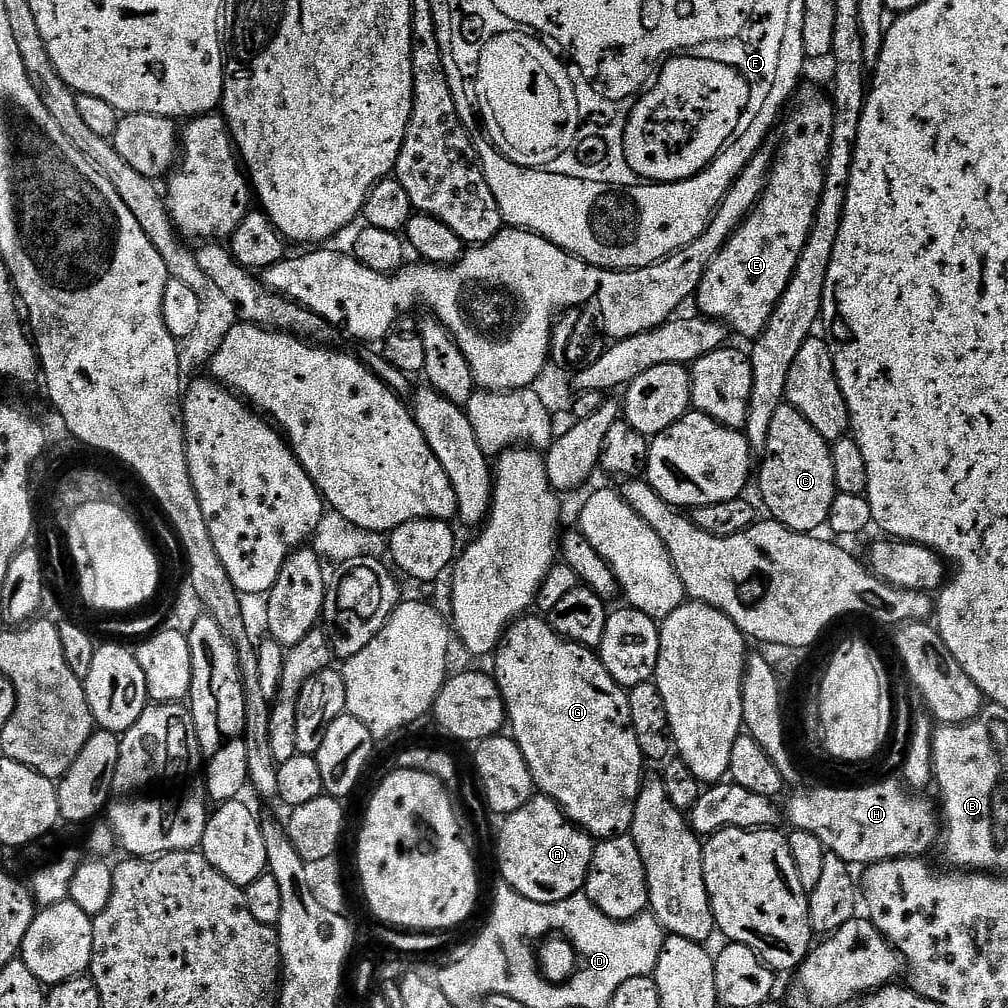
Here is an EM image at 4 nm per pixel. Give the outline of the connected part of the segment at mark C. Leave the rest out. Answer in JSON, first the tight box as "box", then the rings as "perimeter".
{"box":[758,402,838,534],"perimeter":[[[785,402],[770,421],[768,440],[762,445],[762,452],[764,452],[764,461],[761,464],[759,461],[758,476],[760,472],[760,496],[768,507],[767,515],[795,532],[812,534],[820,530],[816,528],[823,529],[827,525],[832,504],[838,495],[836,461],[829,441],[825,440],[822,434],[818,434],[818,430],[814,430],[814,426],[797,408]]]}

